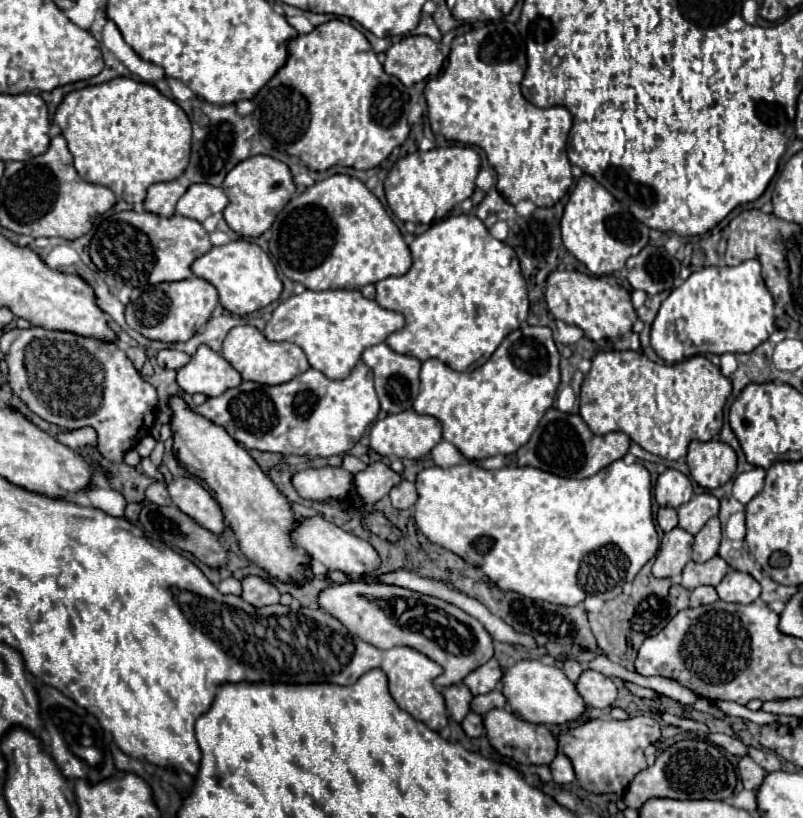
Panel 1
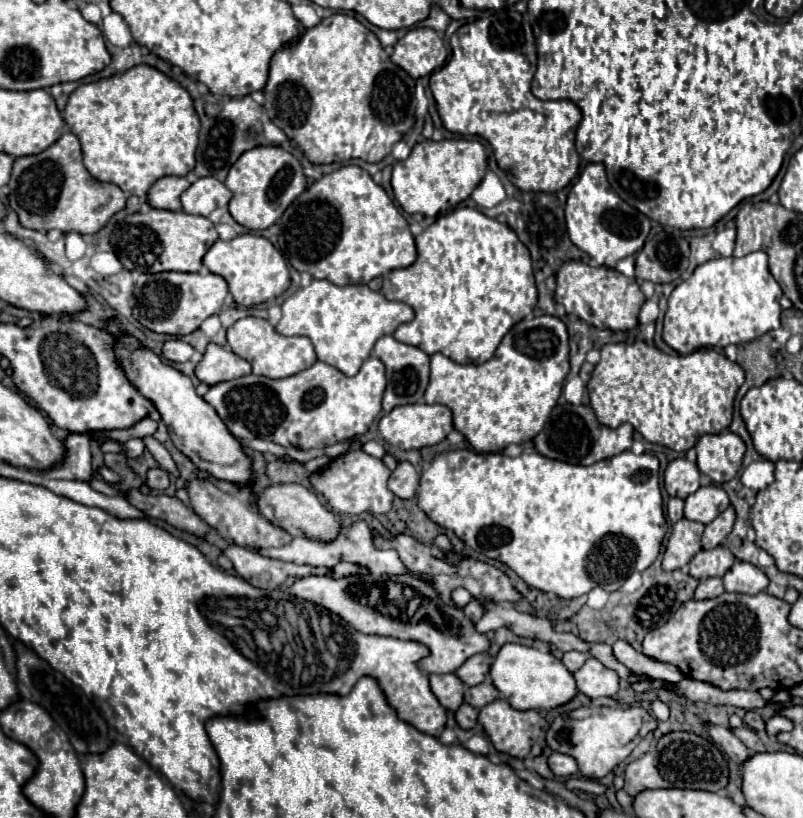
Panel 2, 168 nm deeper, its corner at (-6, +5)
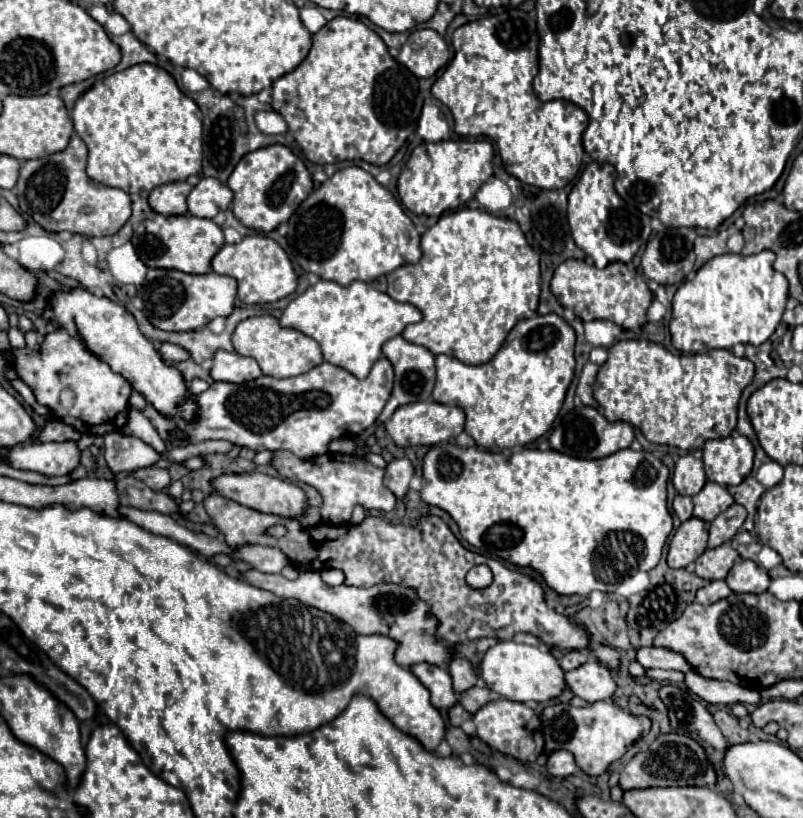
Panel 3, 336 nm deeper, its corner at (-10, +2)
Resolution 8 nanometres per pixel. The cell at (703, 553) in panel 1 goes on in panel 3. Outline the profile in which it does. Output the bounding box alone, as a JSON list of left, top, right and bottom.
[708,503,746,547]

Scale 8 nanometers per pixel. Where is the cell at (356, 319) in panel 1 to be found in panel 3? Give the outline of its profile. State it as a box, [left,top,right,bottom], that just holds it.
[280,279,422,379]

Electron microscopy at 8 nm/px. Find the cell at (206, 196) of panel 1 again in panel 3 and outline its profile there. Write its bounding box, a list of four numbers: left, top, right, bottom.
[187,177,234,219]

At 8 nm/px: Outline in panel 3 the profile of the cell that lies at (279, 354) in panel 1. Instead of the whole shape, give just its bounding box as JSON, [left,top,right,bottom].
[232,315,324,379]

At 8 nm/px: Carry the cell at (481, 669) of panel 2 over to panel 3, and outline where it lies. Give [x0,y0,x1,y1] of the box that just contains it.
[448,657,476,695]

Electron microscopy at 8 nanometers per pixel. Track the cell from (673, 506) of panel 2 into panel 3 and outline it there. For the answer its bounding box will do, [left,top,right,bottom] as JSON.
[672,495,692,521]

